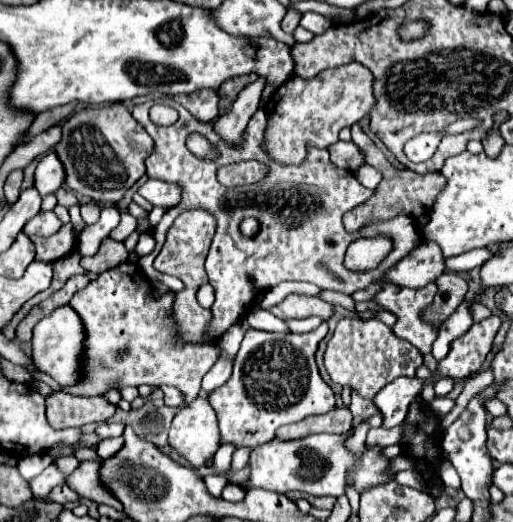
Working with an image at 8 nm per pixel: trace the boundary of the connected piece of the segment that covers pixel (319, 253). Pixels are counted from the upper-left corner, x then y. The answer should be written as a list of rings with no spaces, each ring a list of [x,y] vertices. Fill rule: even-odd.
[[[172,100],[168,104],[178,110],[180,118],[168,128],[152,124],[152,120],[148,118],[148,110],[152,104],[154,102],[144,102],[140,106],[134,106],[132,110],[132,116],[146,128],[146,132],[154,140],[154,152],[146,158],[148,176],[166,180],[166,182],[176,182],[182,186],[184,194],[182,194],[182,202],[176,208],[166,210],[162,222],[154,228],[152,232],[156,238],[154,252],[148,256],[142,256],[138,264],[148,279],[158,280],[173,291],[181,290],[184,284],[180,279],[154,270],[152,266],[154,256],[159,254],[164,246],[166,232],[182,210],[200,208],[216,216],[218,230],[205,262],[210,284],[216,292],[216,300],[212,304],[214,318],[210,322],[212,340],[220,338],[232,324],[236,324],[242,318],[242,314],[250,310],[256,298],[256,290],[266,290],[286,280],[298,280],[298,282],[304,280],[326,290],[354,294],[358,288],[366,288],[368,284],[382,278],[390,266],[394,266],[400,258],[408,256],[410,250],[422,242],[416,222],[410,216],[398,216],[388,222],[378,222],[356,234],[346,232],[342,224],[342,216],[354,206],[364,204],[374,192],[364,188],[350,170],[334,166],[330,162],[326,148],[310,148],[304,162],[298,166],[282,166],[274,162],[262,146],[266,124],[268,124],[268,116],[264,114],[264,110],[258,110],[250,120],[250,126],[246,128],[246,134],[244,134],[246,146],[242,146],[242,150],[232,150],[230,146],[226,146],[226,142],[222,142],[222,138],[218,138],[218,134],[214,134],[212,122],[210,124],[198,122],[194,116],[190,116],[190,112],[186,112],[186,108],[182,108],[178,102],[172,102]],[[194,132],[202,134],[204,138],[210,140],[210,144],[214,144],[214,148],[218,150],[216,160],[198,158],[186,148],[186,138]],[[248,160],[260,160],[268,164],[270,174],[256,184],[242,186],[242,188],[226,188],[216,180],[216,170],[221,166]],[[246,216],[252,216],[260,222],[260,232],[254,238],[244,238],[240,234],[240,222]],[[376,234],[390,236],[394,242],[390,254],[380,262],[378,270],[366,270],[366,272],[346,270],[344,254],[348,244],[358,238],[370,238],[370,236],[374,238]]]

